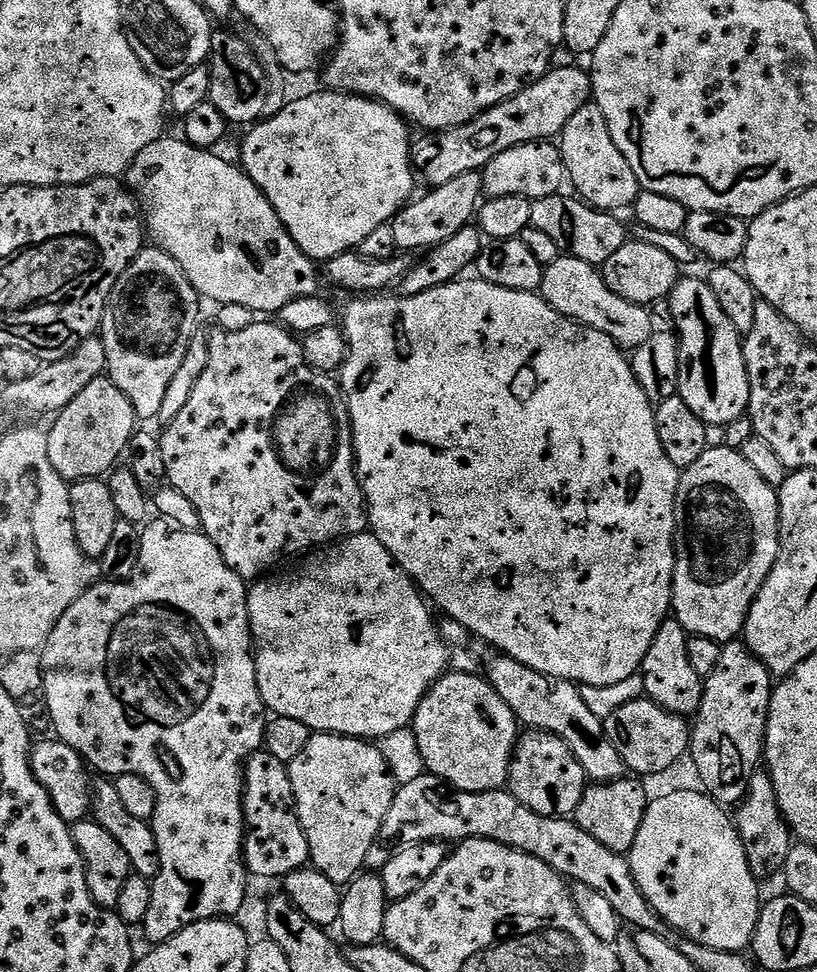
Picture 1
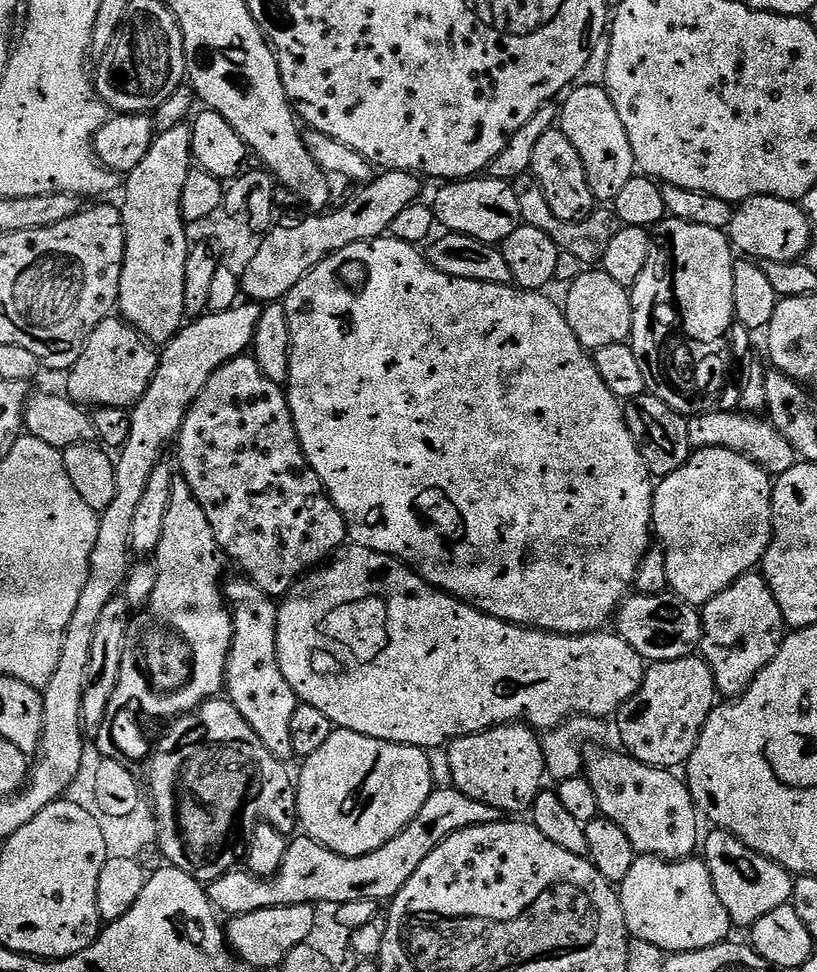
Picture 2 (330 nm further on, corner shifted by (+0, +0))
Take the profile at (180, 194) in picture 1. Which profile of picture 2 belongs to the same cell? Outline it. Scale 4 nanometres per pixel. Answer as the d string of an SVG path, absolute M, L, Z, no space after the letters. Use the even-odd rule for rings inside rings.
M385 234L379 240L369 240L367 244L351 244L334 254L330 254L298 286L288 291L283 301L290 330L290 362L288 363L288 382L286 391L288 405L294 422L294 430L298 434L298 442L304 451L304 457L309 466L318 474L324 491L334 502L336 509L342 514L345 524L348 526L348 540L354 544L361 544L363 548L369 548L375 552L381 552L392 556L407 564L412 571L424 577L429 584L447 592L449 596L457 600L471 604L472 607L485 612L487 616L497 616L500 620L507 620L510 624L531 626L545 632L562 632L565 636L579 636L586 632L594 632L605 627L604 624L613 619L614 613L619 609L622 601L629 595L630 589L636 583L638 566L642 558L648 553L650 547L650 533L652 527L652 493L654 491L654 477L648 473L646 462L642 462L642 454L638 454L638 446L626 426L624 417L624 404L614 394L610 394L610 386L602 382L602 374L598 374L595 359L578 342L574 330L570 330L568 320L564 316L564 309L559 303L556 304L550 297L544 296L543 291L525 292L524 289L507 284L488 284L486 281L463 280L458 277L450 277L442 274L429 262L427 255L417 245L408 244L406 241L393 239Z

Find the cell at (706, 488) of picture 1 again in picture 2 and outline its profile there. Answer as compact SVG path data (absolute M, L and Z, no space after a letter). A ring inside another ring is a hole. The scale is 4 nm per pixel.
M704 446L699 450L693 451L688 461L678 470L674 470L674 474L663 477L655 485L652 493L652 527L655 539L656 536L660 539L657 540L659 547L663 548L666 554L666 578L671 591L675 592L677 596L681 596L687 604L703 606L710 602L710 598L722 594L722 590L726 590L726 586L733 584L738 577L745 576L748 572L753 571L763 561L764 553L768 550L768 543L772 540L773 483L773 477L750 458L746 458L734 450L726 450L717 446Z

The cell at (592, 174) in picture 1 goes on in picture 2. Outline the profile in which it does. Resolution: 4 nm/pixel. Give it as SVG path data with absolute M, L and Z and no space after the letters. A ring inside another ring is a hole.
M599 84L573 87L563 100L564 105L561 103L558 108L558 127L566 138L570 138L574 150L578 150L578 158L582 158L592 197L597 202L615 202L618 193L632 176L637 175L638 169L634 150L630 150L630 138L626 138L626 130L622 127L622 118L618 118L618 110L614 110L614 102L610 102L608 92Z

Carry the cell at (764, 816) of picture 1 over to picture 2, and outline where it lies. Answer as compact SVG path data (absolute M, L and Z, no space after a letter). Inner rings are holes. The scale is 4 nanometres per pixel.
M712 830L702 840L702 859L710 870L710 878L714 882L714 890L726 906L733 925L751 926L758 918L766 918L770 910L778 910L792 898L793 873L785 870L781 864L750 850L733 832Z

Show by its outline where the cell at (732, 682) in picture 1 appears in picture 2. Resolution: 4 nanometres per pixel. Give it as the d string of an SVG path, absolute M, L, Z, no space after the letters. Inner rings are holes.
M756 570L738 577L733 584L726 586L726 590L722 590L722 594L710 598L710 602L703 605L700 625L704 634L700 638L698 652L714 674L717 693L724 698L740 696L751 686L756 675L778 654L786 635L782 610L763 575Z

